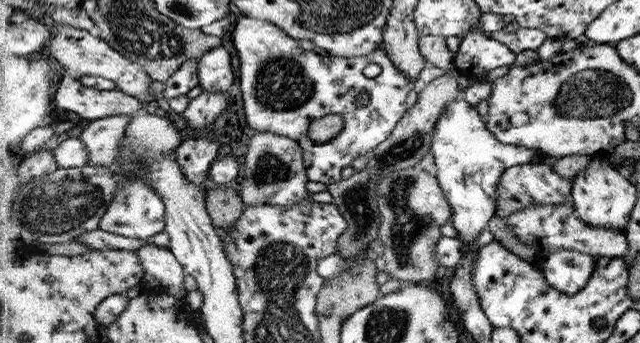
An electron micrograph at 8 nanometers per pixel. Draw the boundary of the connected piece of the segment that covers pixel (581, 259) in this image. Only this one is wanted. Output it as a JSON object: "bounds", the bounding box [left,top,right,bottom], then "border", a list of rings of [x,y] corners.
{"bounds":[542,249,596,295],"border":[[[563,249],[543,257],[542,270],[552,287],[572,295],[587,285],[596,264],[591,254]]]}

